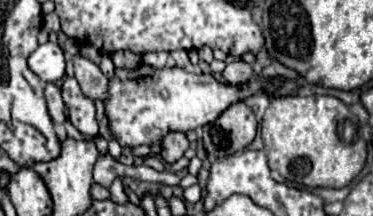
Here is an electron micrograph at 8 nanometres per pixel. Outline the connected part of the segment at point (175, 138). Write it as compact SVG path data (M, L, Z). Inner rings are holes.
M169 132L165 138L163 138L163 144L161 144L161 158L163 162L167 164L175 164L179 158L183 158L183 154L187 152L189 148L189 140L185 134L181 132Z

